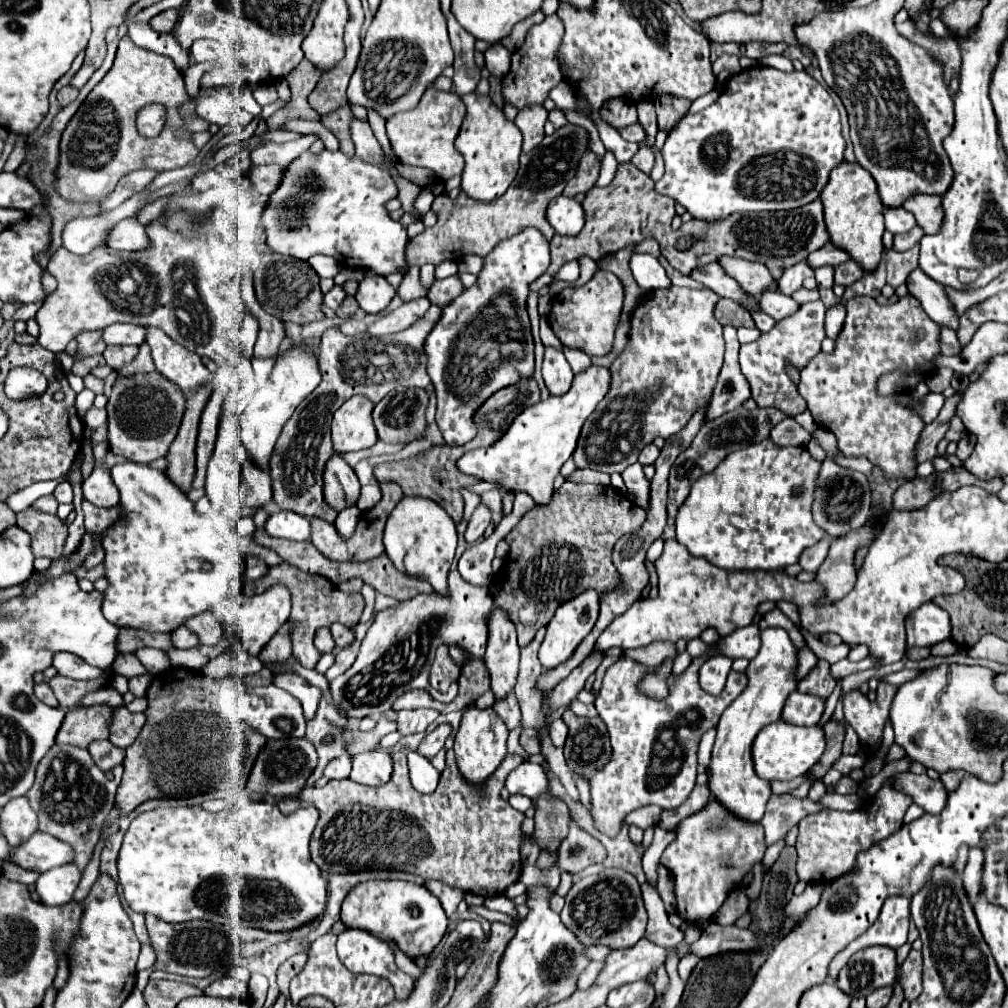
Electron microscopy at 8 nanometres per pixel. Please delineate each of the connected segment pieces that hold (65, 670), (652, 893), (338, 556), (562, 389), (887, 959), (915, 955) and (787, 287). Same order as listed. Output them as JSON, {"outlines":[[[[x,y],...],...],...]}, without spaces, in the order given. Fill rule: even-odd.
{"outlines":[[[[56,653],[54,655],[54,667],[60,675],[70,677],[70,679],[82,679],[82,681],[90,681],[90,679],[98,679],[104,677],[104,671],[84,663],[80,657],[72,655],[72,653]]],[[[648,883],[642,885],[642,895],[644,895],[644,905],[648,911],[648,929],[646,929],[646,939],[654,941],[656,945],[662,947],[676,947],[684,939],[684,931],[676,929],[668,923],[668,913],[662,905],[662,899],[658,897],[656,887],[650,887]]],[[[382,483],[380,485],[382,489],[382,499],[376,507],[372,507],[370,511],[362,513],[360,521],[358,521],[358,527],[356,527],[356,533],[344,541],[336,527],[326,523],[326,521],[320,521],[318,517],[314,517],[310,523],[312,523],[312,545],[316,549],[322,549],[322,553],[332,559],[332,561],[370,561],[374,557],[380,557],[384,553],[384,545],[382,545],[382,531],[384,531],[384,523],[388,519],[388,515],[392,513],[392,509],[398,505],[398,501],[404,497],[402,495],[402,489],[398,489],[398,485],[390,485],[390,483]]],[[[546,347],[546,355],[542,363],[542,377],[550,395],[564,395],[570,389],[574,373],[562,351]]],[[[868,947],[850,957],[840,971],[838,987],[852,997],[866,997],[874,989],[896,981],[896,951],[890,947]]],[[[910,951],[906,957],[902,969],[900,969],[900,979],[904,987],[904,995],[908,1001],[914,1001],[914,997],[920,995],[922,991],[922,953],[920,951]]],[[[800,261],[798,265],[792,265],[784,271],[784,275],[778,281],[778,291],[782,291],[784,295],[792,295],[802,287],[802,281],[806,277],[814,277],[814,269],[810,269],[808,261]]]]}

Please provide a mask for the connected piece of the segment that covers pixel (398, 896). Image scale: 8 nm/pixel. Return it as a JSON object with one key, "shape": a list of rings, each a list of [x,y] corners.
{"shape":[[[374,879],[358,883],[346,895],[340,915],[346,927],[364,929],[384,941],[394,941],[398,949],[402,949],[412,959],[432,953],[432,949],[442,941],[448,925],[440,901],[424,885],[398,879]]]}

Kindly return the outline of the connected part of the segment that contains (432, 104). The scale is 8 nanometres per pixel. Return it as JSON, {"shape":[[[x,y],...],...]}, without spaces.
{"shape":[[[428,87],[416,109],[396,113],[386,121],[386,135],[392,143],[396,157],[406,165],[426,167],[436,173],[442,181],[462,173],[462,155],[456,151],[454,141],[466,115],[464,103],[454,93],[444,93]]]}

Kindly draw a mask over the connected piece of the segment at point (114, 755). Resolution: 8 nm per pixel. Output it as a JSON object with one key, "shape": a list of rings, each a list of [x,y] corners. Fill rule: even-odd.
{"shape":[[[92,741],[88,747],[94,763],[102,769],[102,771],[110,771],[112,767],[120,765],[124,761],[124,749],[114,747],[110,741]]]}

